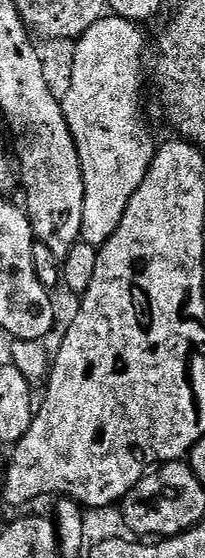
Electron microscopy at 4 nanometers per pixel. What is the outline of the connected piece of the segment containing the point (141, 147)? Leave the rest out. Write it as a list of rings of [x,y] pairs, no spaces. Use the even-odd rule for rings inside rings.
[[[105,16],[96,20],[76,40],[72,81],[62,99],[62,111],[72,132],[80,168],[84,176],[84,220],[81,241],[99,248],[116,232],[131,196],[140,188],[154,159],[156,141],[142,119],[142,53],[146,50],[146,34],[137,22],[127,18]]]

